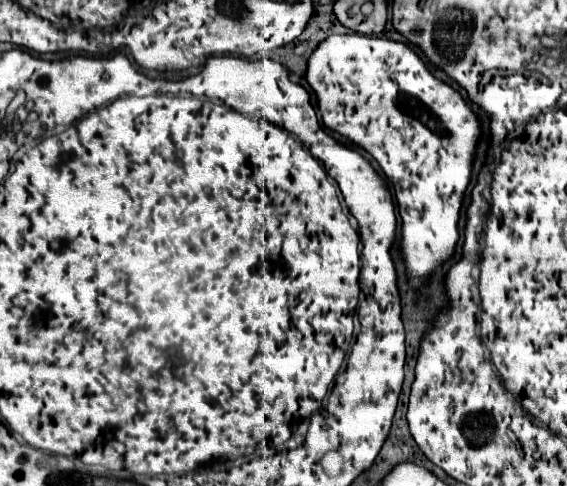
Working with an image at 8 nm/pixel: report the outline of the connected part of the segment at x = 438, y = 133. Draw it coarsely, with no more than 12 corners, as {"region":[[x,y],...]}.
{"region":[[328,36],[306,80],[402,218],[416,296],[454,256],[482,136],[412,48]]}

